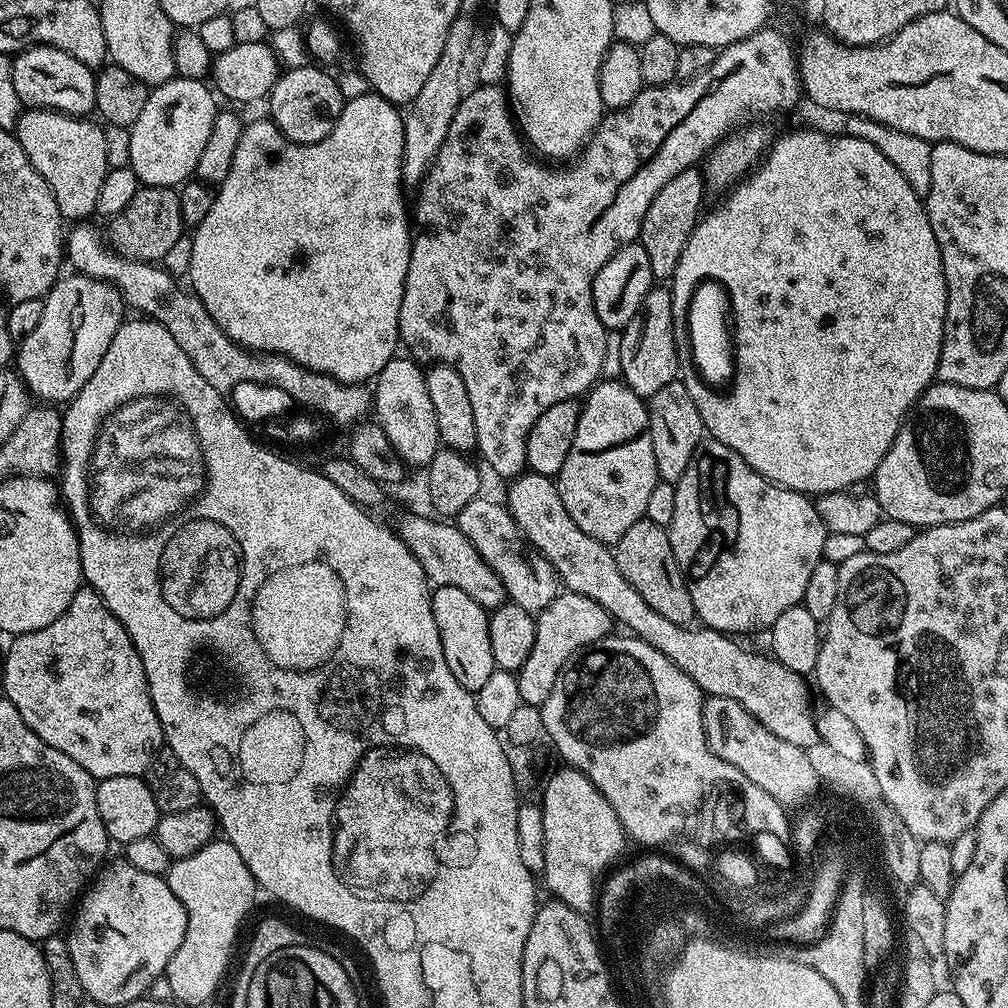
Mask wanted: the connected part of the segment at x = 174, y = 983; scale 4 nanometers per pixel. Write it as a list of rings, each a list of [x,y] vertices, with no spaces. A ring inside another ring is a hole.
[[[213,838],[206,846],[202,846],[202,850],[181,860],[173,860],[166,879],[170,890],[174,890],[178,902],[182,902],[188,915],[182,946],[174,950],[174,958],[170,958],[166,973],[173,990],[172,1000],[181,1000],[184,1004],[204,1004],[219,990],[220,983],[224,980],[224,971],[228,968],[228,959],[232,956],[232,947],[236,944],[240,923],[247,918],[248,911],[256,900],[258,885],[246,862],[242,862],[238,850],[234,850],[234,846],[223,838]]]

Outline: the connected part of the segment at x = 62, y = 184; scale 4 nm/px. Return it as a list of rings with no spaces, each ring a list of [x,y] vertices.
[[[28,108],[17,118],[14,135],[22,150],[26,150],[30,166],[34,166],[46,186],[50,186],[61,217],[68,222],[87,221],[91,217],[88,215],[96,212],[98,190],[109,169],[104,128],[96,125],[92,118],[68,116],[50,108]]]

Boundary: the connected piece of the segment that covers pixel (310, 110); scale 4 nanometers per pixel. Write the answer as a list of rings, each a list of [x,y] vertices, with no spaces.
[[[305,66],[281,71],[276,84],[266,97],[267,115],[287,140],[295,144],[317,144],[334,130],[346,99],[340,93],[337,77],[320,68]]]

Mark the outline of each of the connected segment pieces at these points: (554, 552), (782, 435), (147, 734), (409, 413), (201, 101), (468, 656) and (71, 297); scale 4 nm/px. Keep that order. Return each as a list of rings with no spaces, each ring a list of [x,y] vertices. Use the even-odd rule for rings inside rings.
[[[530,470],[521,473],[509,484],[511,486],[508,490],[508,500],[506,499],[509,512],[525,536],[525,541],[551,562],[552,569],[556,571],[561,585],[567,591],[582,594],[598,602],[598,606],[602,606],[602,610],[606,610],[617,625],[625,624],[628,627],[625,629],[631,635],[645,640],[647,644],[654,646],[654,650],[666,654],[666,658],[674,661],[678,670],[685,672],[707,695],[734,698],[734,702],[742,702],[742,706],[746,706],[746,710],[750,710],[750,714],[754,714],[754,718],[758,718],[758,722],[762,722],[766,730],[770,730],[770,734],[805,750],[812,750],[815,744],[821,743],[816,729],[814,707],[812,708],[811,702],[808,701],[808,688],[804,685],[805,677],[801,673],[786,670],[786,666],[779,664],[771,655],[758,656],[754,652],[739,648],[732,641],[735,639],[731,635],[703,626],[681,626],[670,622],[670,618],[662,618],[662,614],[658,614],[658,610],[653,610],[651,606],[646,606],[646,602],[642,602],[642,594],[638,594],[638,590],[634,590],[634,586],[626,582],[626,578],[618,570],[613,549],[590,538],[590,534],[583,532],[574,523],[574,518],[566,514],[566,506],[562,506],[562,498],[558,498],[558,490],[551,477],[538,475]]]
[[[803,130],[804,132],[788,132],[785,136],[777,135],[770,145],[770,151],[765,155],[762,163],[745,179],[736,185],[723,197],[724,204],[720,204],[712,213],[705,215],[696,221],[696,229],[690,234],[690,238],[686,242],[686,250],[682,250],[682,258],[678,258],[678,266],[674,270],[670,281],[670,291],[672,293],[672,325],[674,326],[674,346],[678,354],[678,370],[677,377],[682,386],[686,386],[686,390],[690,393],[690,399],[694,401],[694,406],[698,406],[698,414],[704,423],[704,431],[711,439],[722,442],[726,446],[730,446],[730,450],[734,450],[734,454],[738,454],[744,459],[751,468],[758,474],[762,474],[762,478],[766,478],[771,484],[777,484],[783,488],[789,488],[795,492],[803,492],[809,497],[825,496],[827,492],[843,492],[845,490],[855,489],[855,484],[860,484],[864,479],[875,477],[876,467],[882,462],[882,458],[890,450],[890,446],[894,442],[894,438],[898,434],[898,430],[904,424],[904,417],[912,411],[921,394],[923,394],[928,385],[936,380],[936,367],[938,366],[938,358],[942,350],[942,338],[944,337],[944,323],[946,322],[946,302],[948,301],[948,287],[946,286],[946,278],[944,277],[944,267],[942,266],[942,258],[938,250],[938,242],[934,238],[934,230],[930,226],[930,218],[928,212],[924,209],[924,200],[910,186],[910,182],[906,182],[906,178],[902,178],[902,170],[898,170],[898,166],[894,166],[894,162],[890,162],[890,158],[886,158],[886,154],[882,154],[882,150],[878,150],[878,146],[870,146],[870,142],[866,142],[862,138],[854,138],[853,136],[842,136],[826,132],[813,132],[811,130]],[[704,280],[716,280],[722,287],[728,291],[729,302],[731,304],[731,323],[734,325],[734,343],[735,343],[735,376],[733,376],[730,389],[725,396],[719,396],[720,392],[715,387],[704,382],[697,372],[695,364],[693,364],[691,354],[690,334],[688,333],[687,312],[688,303],[694,290]]]
[[[81,586],[67,610],[50,626],[17,636],[11,642],[4,656],[3,695],[22,714],[22,722],[42,742],[74,758],[97,782],[119,776],[143,777],[157,752],[165,747],[164,731],[152,705],[142,658],[122,622],[114,618],[99,594]]]
[[[397,354],[374,377],[375,423],[379,424],[386,438],[390,438],[394,450],[408,466],[426,466],[442,447],[438,434],[438,418],[434,414],[434,405],[430,402],[430,390],[426,390],[424,374],[425,369],[417,361],[407,355]]]
[[[173,78],[149,91],[142,114],[130,127],[128,162],[141,185],[176,188],[195,173],[210,130],[214,130],[218,111],[215,99],[213,89],[204,80]]]
[[[442,586],[432,592],[432,609],[434,622],[438,622],[438,634],[442,638],[442,654],[446,654],[446,666],[450,666],[450,674],[462,682],[467,692],[475,693],[490,679],[490,674],[497,671],[494,654],[490,654],[490,630],[488,629],[489,613],[470,594],[458,590],[458,586]]]
[[[71,275],[57,280],[43,297],[42,319],[19,341],[14,356],[15,371],[29,393],[41,396],[44,399],[41,401],[52,406],[73,400],[78,390],[90,382],[98,362],[102,362],[102,354],[106,354],[114,334],[126,319],[126,305],[118,288],[104,280]]]

